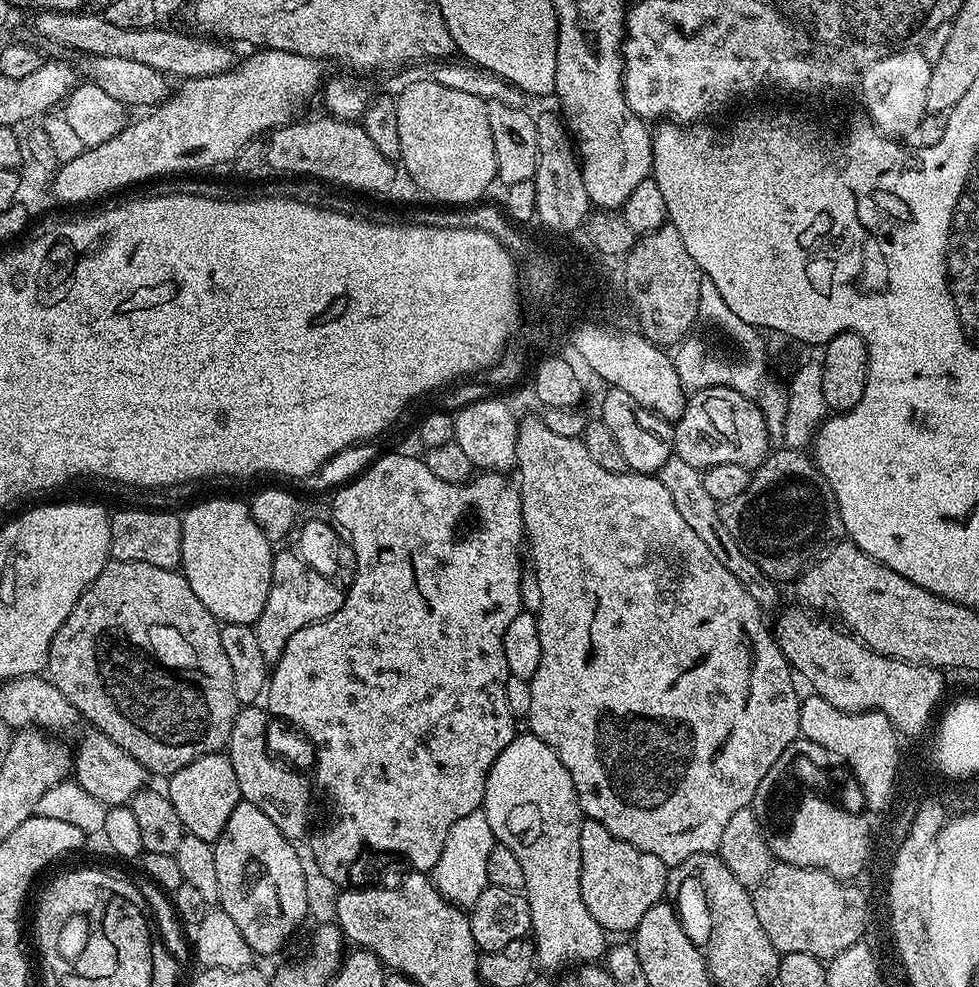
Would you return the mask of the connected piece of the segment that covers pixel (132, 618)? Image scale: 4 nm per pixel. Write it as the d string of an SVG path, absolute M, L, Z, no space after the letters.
M109 559L102 574L98 574L98 578L94 578L92 585L80 593L74 610L70 610L58 634L54 634L54 642L50 642L48 651L46 676L62 694L62 698L66 698L66 702L70 702L70 706L74 706L81 717L85 716L92 723L89 725L95 731L106 734L110 742L126 750L130 758L134 758L144 767L145 773L157 772L161 778L167 778L173 776L178 770L182 770L182 766L194 762L194 758L202 758L206 754L221 751L228 743L230 730L234 726L234 718L242 707L234 694L234 673L230 671L230 661L226 659L222 647L220 626L221 621L217 620L214 614L210 614L210 610L202 606L198 594L190 590L190 582L186 582L183 572L162 566L150 566L150 562Z

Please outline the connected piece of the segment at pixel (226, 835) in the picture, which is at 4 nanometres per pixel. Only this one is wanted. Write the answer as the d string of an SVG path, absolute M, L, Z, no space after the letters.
M241 799L238 806L234 806L234 814L230 814L230 822L226 822L226 830L222 830L220 837L214 841L216 853L214 854L214 867L218 873L218 901L219 911L230 914L230 918L238 925L238 931L242 933L242 938L246 938L246 946L250 946L250 950L257 956L272 956L292 935L296 932L296 927L304 920L304 915L308 912L308 880L304 877L304 864L300 861L300 856L296 853L297 845L284 837L282 830L278 830L278 826L274 826L274 822L270 822L270 818L266 818L266 814L262 814L262 810L258 810L258 806L254 806L250 802Z

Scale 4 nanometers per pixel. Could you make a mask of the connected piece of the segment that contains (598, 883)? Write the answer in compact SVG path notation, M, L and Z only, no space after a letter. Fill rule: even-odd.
M585 819L580 825L580 889L582 902L586 902L586 910L605 933L628 932L635 933L638 922L646 915L650 906L661 903L668 892L669 865L663 864L658 857L649 852L638 850L630 842L610 834L606 826L597 820Z

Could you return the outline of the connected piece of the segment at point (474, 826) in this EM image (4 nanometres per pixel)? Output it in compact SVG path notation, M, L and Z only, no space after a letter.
M482 808L471 811L465 818L450 828L442 854L432 871L432 881L444 898L453 904L470 908L488 883L486 863L490 850L495 848L496 839L490 829L489 819Z

